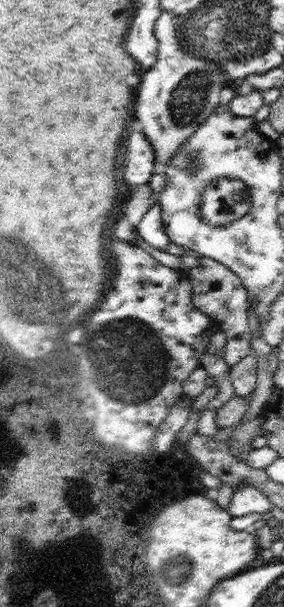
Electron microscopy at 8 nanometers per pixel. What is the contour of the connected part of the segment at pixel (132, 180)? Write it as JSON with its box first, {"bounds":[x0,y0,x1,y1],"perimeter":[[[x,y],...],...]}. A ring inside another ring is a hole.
{"bounds":[124,132,154,188],"perimeter":[[[130,132],[126,138],[126,166],[124,180],[128,188],[148,184],[154,172],[154,148],[144,132]]]}

